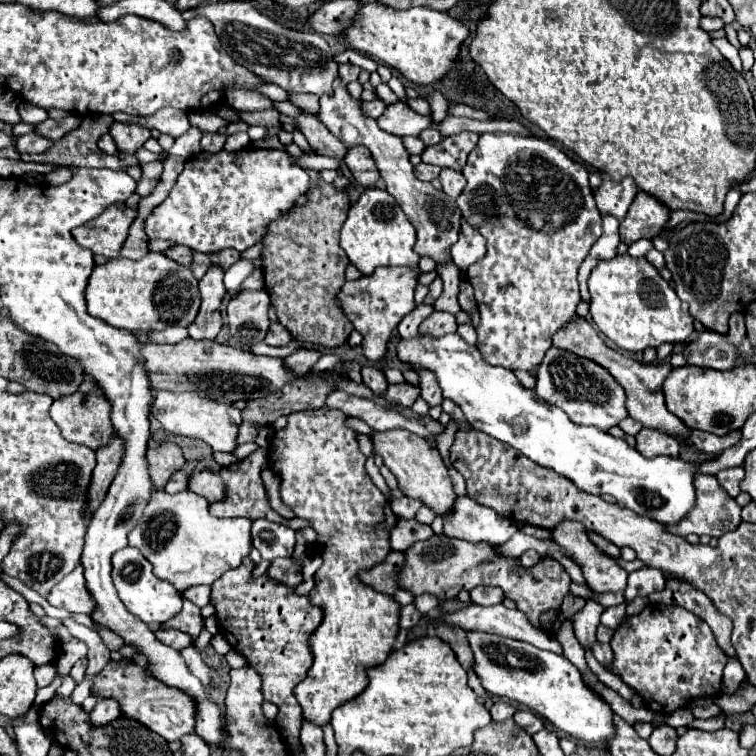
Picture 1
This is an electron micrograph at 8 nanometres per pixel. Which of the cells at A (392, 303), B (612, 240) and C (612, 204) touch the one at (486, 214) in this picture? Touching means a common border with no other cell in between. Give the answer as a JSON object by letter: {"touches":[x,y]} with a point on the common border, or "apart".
{"A":"apart","B":{"touches":[586,256]},"C":{"touches":[595,203]}}

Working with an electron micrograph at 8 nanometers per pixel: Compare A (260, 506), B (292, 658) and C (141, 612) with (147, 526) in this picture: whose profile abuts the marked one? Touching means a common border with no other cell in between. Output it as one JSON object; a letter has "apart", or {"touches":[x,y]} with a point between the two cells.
{"A":{"touches":[226,517]},"B":{"touches":[229,570]},"C":{"touches":[152,569]}}

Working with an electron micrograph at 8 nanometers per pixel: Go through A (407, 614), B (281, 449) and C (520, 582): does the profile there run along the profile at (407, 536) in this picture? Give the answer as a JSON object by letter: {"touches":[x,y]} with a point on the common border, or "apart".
{"A":"apart","B":{"touches":[391,533]},"C":{"touches":[419,541]}}

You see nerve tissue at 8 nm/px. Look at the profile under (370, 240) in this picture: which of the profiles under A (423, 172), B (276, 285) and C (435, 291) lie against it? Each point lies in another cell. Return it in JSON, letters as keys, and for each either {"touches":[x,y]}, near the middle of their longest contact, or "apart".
{"A":"apart","B":{"touches":[339,236]},"C":"apart"}

